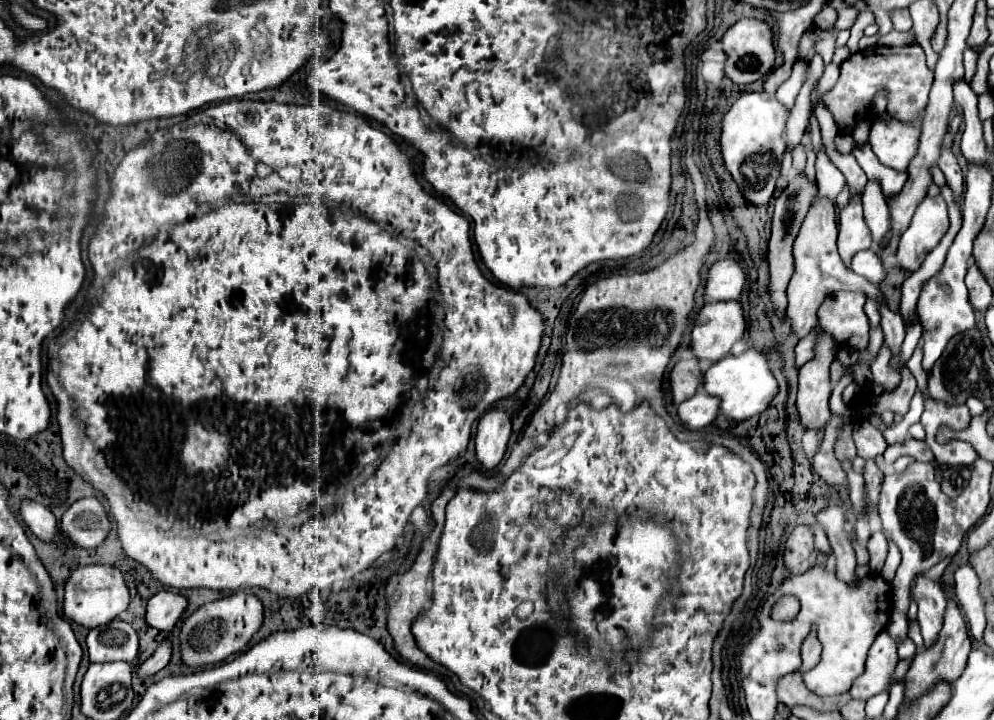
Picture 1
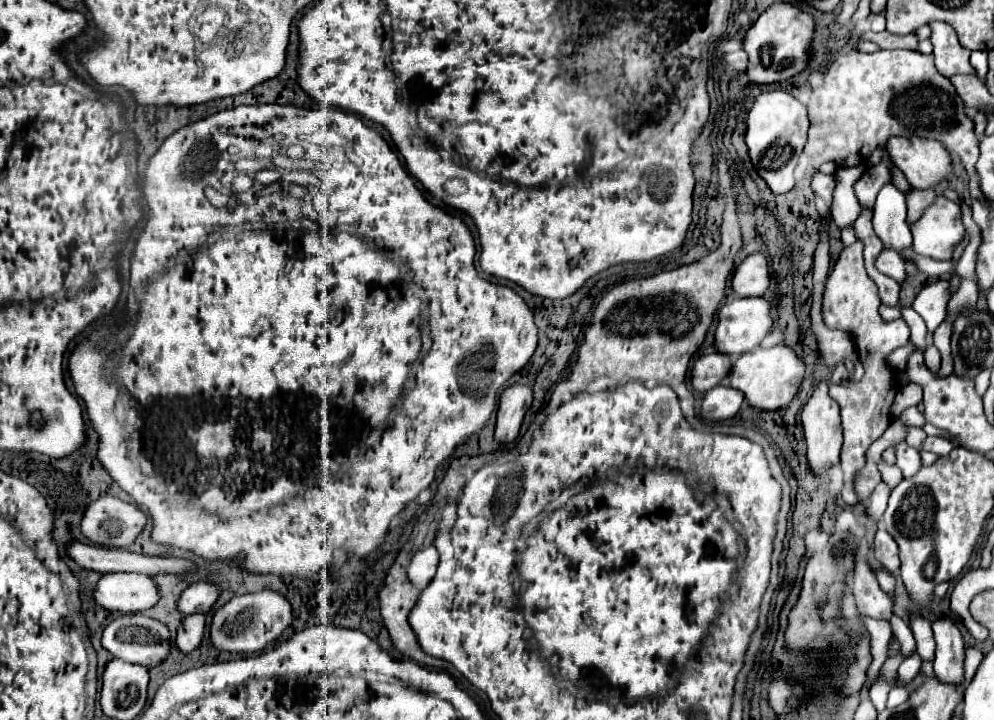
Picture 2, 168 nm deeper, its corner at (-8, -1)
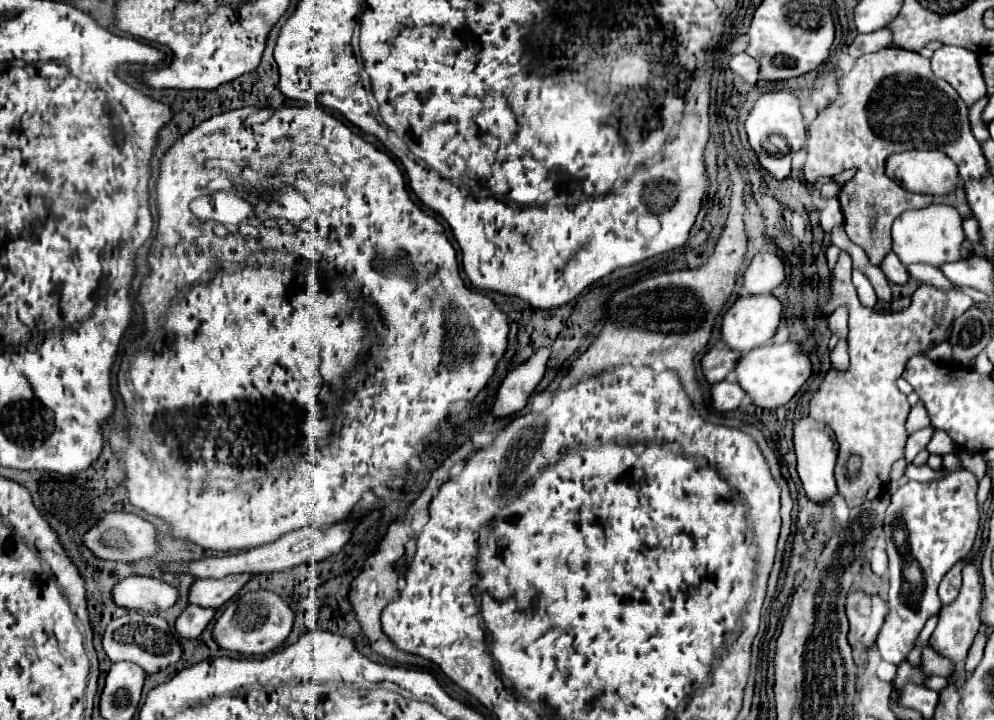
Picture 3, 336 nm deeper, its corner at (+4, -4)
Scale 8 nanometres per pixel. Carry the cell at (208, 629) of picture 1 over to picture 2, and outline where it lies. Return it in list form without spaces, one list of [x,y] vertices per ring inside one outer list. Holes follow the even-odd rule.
[[[260,590],[254,594],[234,596],[228,604],[224,604],[212,620],[210,636],[218,650],[228,652],[262,652],[274,640],[282,636],[282,632],[292,624],[292,606],[290,602],[274,592],[274,590]]]

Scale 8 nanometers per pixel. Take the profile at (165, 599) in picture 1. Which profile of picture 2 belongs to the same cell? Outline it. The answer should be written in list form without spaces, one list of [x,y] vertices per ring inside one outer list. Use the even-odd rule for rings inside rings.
[[[206,580],[194,582],[182,592],[178,600],[178,608],[184,616],[194,614],[194,612],[208,612],[214,606],[214,602],[220,598],[220,592],[222,588],[218,584],[212,584]]]

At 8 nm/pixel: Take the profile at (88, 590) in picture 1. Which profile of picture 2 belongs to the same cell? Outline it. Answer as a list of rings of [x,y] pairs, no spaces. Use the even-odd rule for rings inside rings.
[[[106,574],[94,594],[102,608],[122,614],[150,610],[160,600],[154,580],[146,574]]]

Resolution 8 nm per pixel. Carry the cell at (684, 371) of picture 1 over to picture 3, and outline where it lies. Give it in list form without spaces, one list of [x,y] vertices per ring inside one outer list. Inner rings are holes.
[[[722,343],[714,345],[710,351],[706,351],[700,359],[700,369],[702,369],[702,375],[704,379],[714,385],[714,383],[720,383],[726,379],[726,375],[730,371],[734,371],[734,365],[736,365],[736,359],[740,357],[740,353],[736,351],[730,351],[728,347],[724,347]]]

